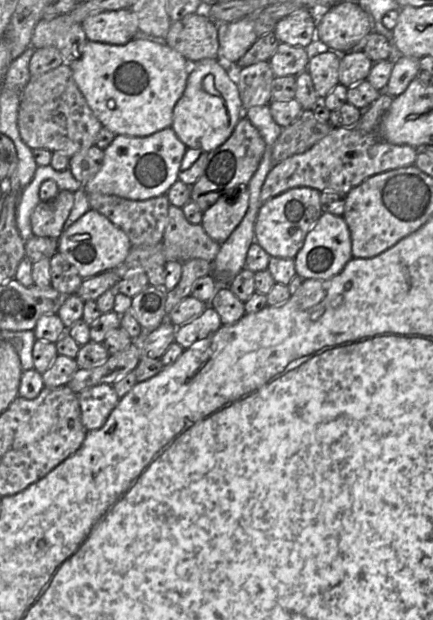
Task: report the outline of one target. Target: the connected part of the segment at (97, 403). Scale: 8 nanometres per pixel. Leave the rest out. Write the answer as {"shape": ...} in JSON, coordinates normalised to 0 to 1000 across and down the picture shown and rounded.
{"shape":[[[247,618],[180,634],[187,679],[201,695],[233,690],[275,644],[261,623]]]}

